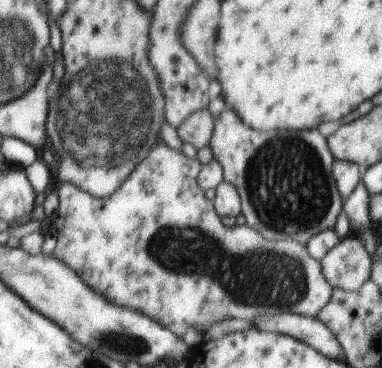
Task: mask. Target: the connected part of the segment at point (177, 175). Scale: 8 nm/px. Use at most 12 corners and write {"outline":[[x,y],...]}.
{"outline":[[161,143],[107,198],[63,182],[52,256],[181,337],[316,318],[306,244],[223,226]]}

